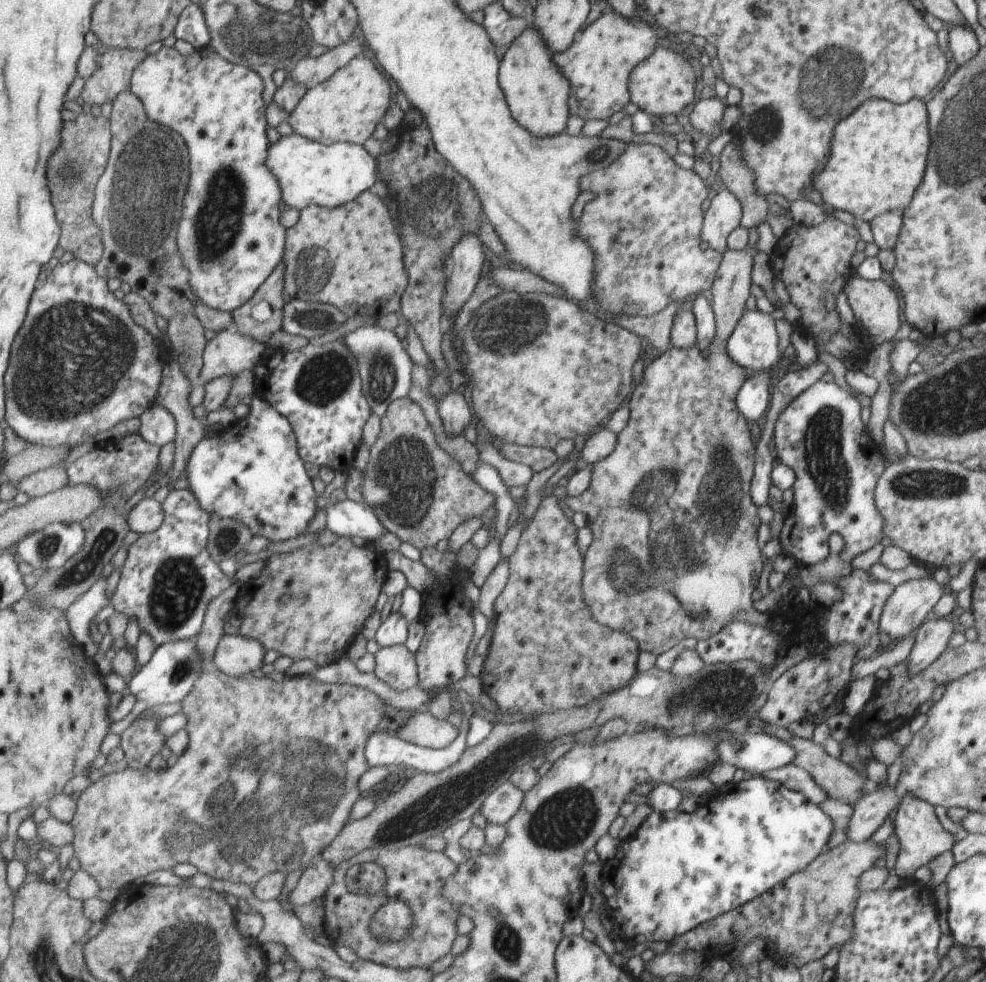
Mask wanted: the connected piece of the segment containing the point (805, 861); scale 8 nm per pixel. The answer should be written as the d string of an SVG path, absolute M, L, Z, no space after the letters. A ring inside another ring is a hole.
M761 775L750 777L747 780L744 778L737 783L730 782L725 784L723 788L717 789L711 799L699 801L692 812L651 811L641 821L636 831L616 846L612 859L604 864L606 871L604 879L610 879L613 890L615 890L611 897L606 898L606 904L613 911L615 922L625 938L635 936L638 940L648 939L649 942L669 942L673 937L679 937L683 933L687 933L688 930L695 929L696 926L719 917L720 914L733 912L738 906L745 905L746 902L761 896L772 886L779 885L781 881L785 881L793 873L799 873L800 870L805 869L825 848L829 834L831 834L831 818L825 816L817 808L817 805L808 802L801 792L789 790L778 781L765 779Z

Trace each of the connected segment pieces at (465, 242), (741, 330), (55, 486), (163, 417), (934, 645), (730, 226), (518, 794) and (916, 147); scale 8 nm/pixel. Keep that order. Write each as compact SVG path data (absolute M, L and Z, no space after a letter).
M465 233L454 246L452 266L445 297L446 320L453 322L455 315L475 292L485 266L485 245L477 233Z
M754 308L744 310L740 320L741 326L733 329L726 340L726 354L742 369L761 371L761 368L771 368L781 356L774 319L769 313Z
M51 467L26 477L17 489L21 493L28 494L32 499L58 491L69 484L69 477L61 467Z
M153 404L142 416L139 432L151 444L165 446L175 442L177 436L176 418L164 406Z
M931 615L913 632L915 642L905 662L908 673L914 675L931 664L947 647L953 634L953 624L946 617Z
M724 189L716 192L705 211L701 240L711 250L723 254L727 250L727 240L734 228L739 227L741 207L732 191Z
M505 782L485 799L481 808L484 820L505 826L522 809L525 795L514 782Z
M871 98L869 102L860 102L853 114L836 121L831 151L810 186L822 195L825 204L868 223L878 214L893 209L903 210L909 204L934 144L928 107L921 98L900 105Z

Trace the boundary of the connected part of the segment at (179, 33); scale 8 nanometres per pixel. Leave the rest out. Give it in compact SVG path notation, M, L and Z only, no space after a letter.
M191 3L181 14L175 32L175 39L189 42L195 50L210 46L210 30L206 23L205 11L199 3Z

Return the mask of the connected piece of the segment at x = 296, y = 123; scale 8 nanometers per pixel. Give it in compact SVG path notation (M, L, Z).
M355 57L342 66L323 84L308 89L296 109L290 114L289 125L294 132L325 145L348 142L362 145L373 136L393 102L393 88L375 62L367 57Z

